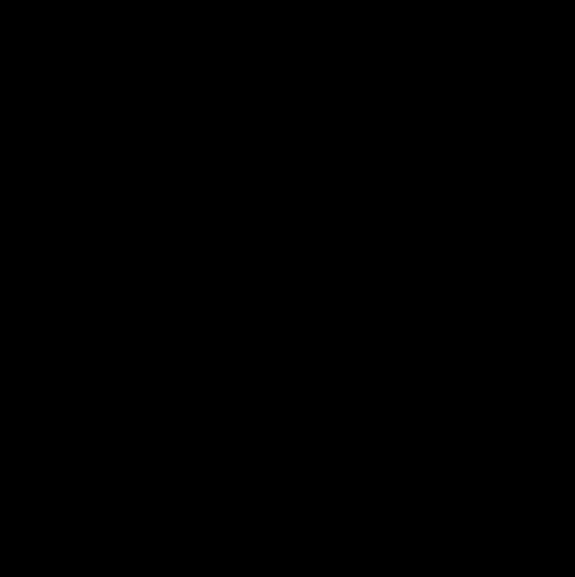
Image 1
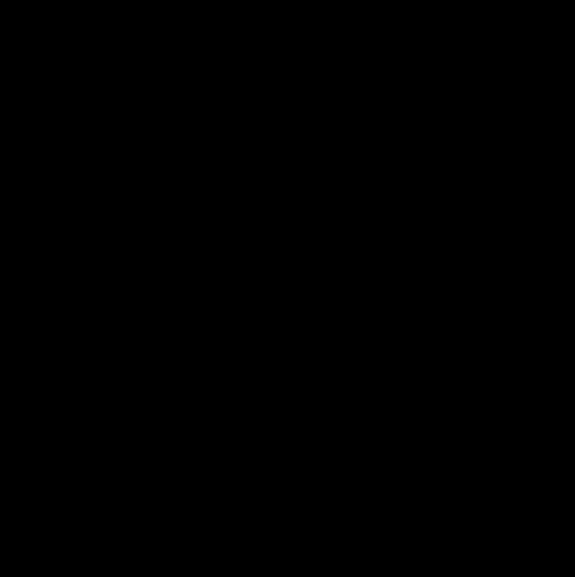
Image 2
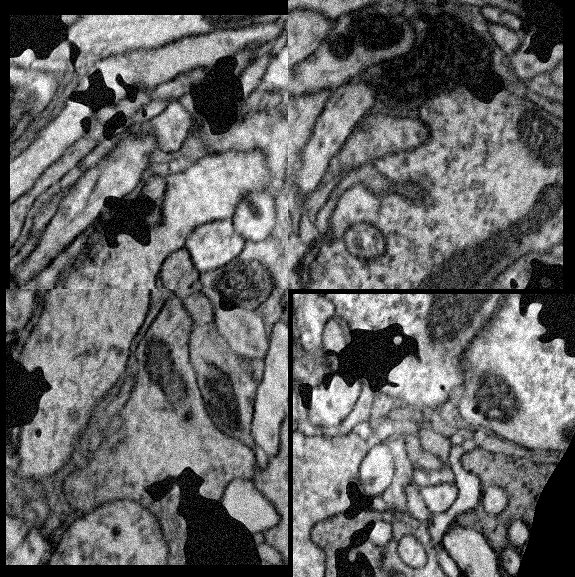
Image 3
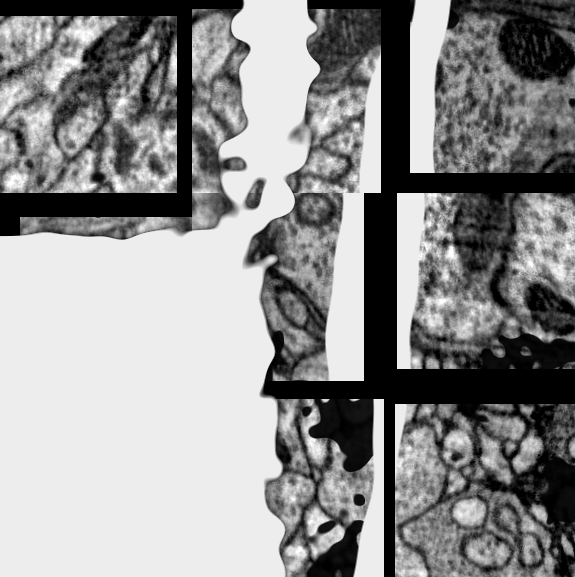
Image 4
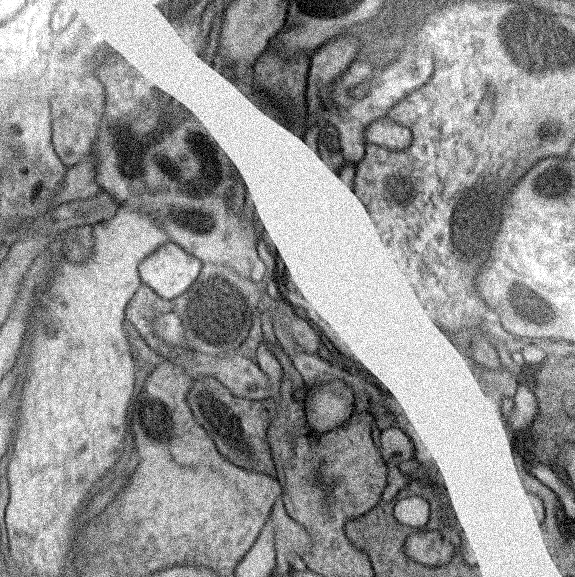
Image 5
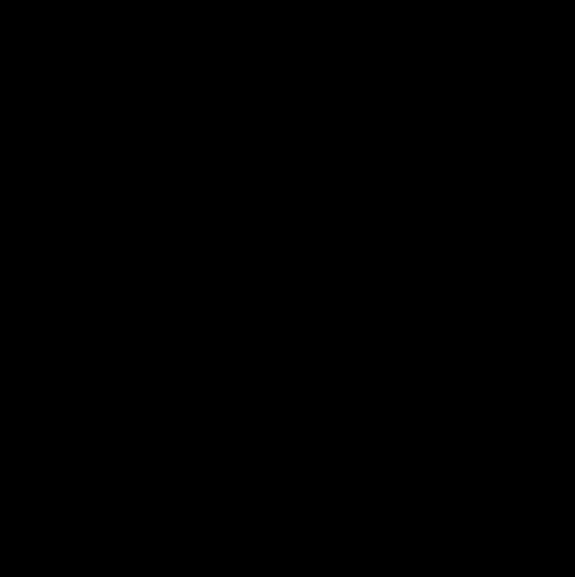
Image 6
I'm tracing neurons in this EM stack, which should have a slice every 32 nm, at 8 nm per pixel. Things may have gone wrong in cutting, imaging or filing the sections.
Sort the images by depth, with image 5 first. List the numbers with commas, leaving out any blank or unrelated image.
5, 4, 3

